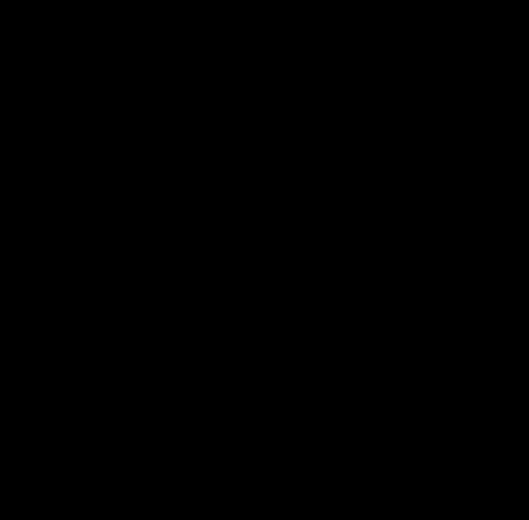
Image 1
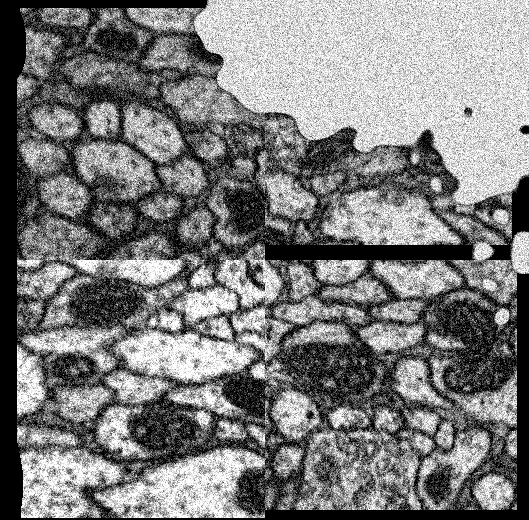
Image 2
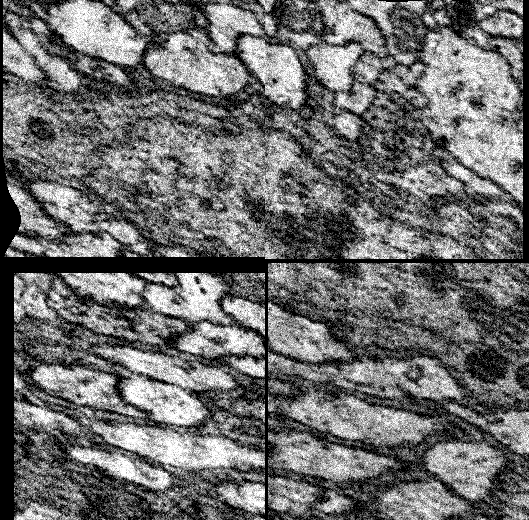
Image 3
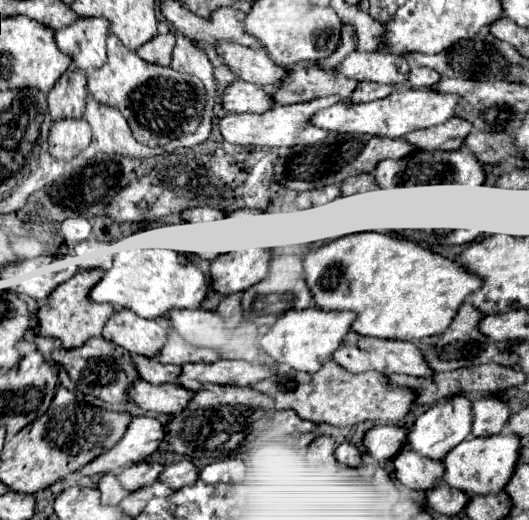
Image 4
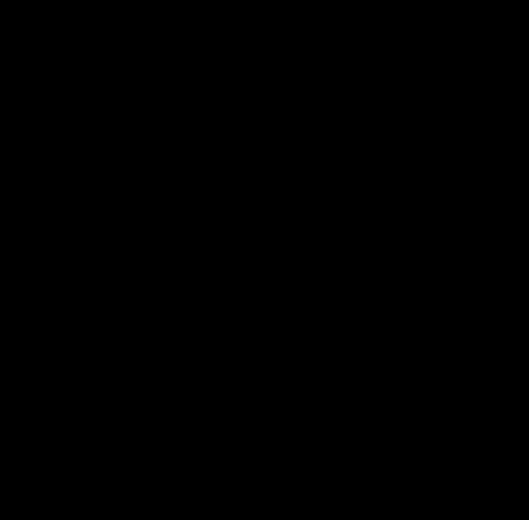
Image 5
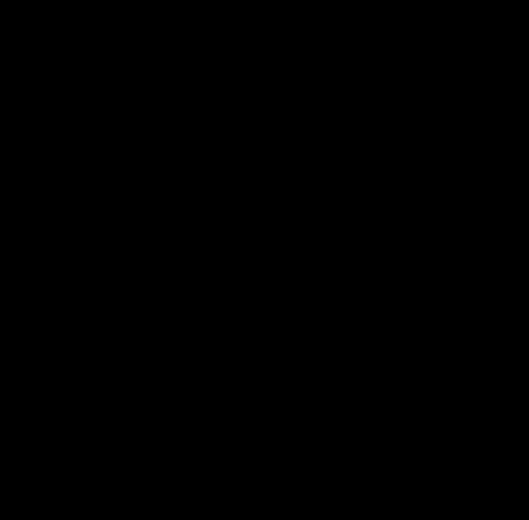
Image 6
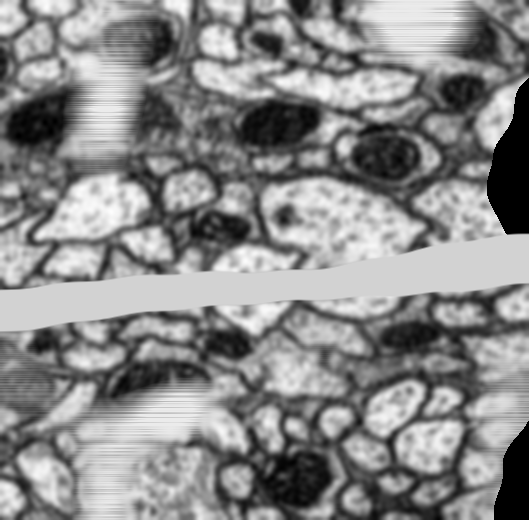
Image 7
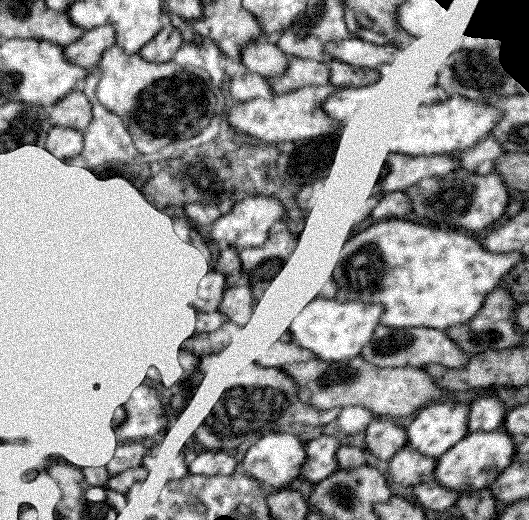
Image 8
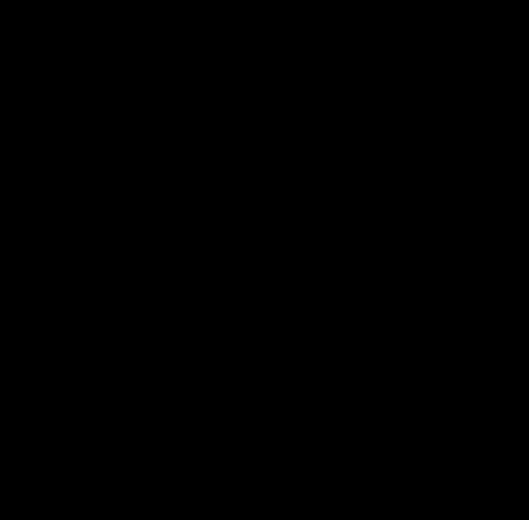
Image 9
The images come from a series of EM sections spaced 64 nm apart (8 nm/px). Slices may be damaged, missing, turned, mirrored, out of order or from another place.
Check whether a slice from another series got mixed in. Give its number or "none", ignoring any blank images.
3

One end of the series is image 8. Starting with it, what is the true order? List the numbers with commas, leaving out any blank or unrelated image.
8, 2, 4, 7

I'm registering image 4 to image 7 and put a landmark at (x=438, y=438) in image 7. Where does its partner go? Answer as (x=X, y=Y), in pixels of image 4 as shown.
(x=495, y=454)

